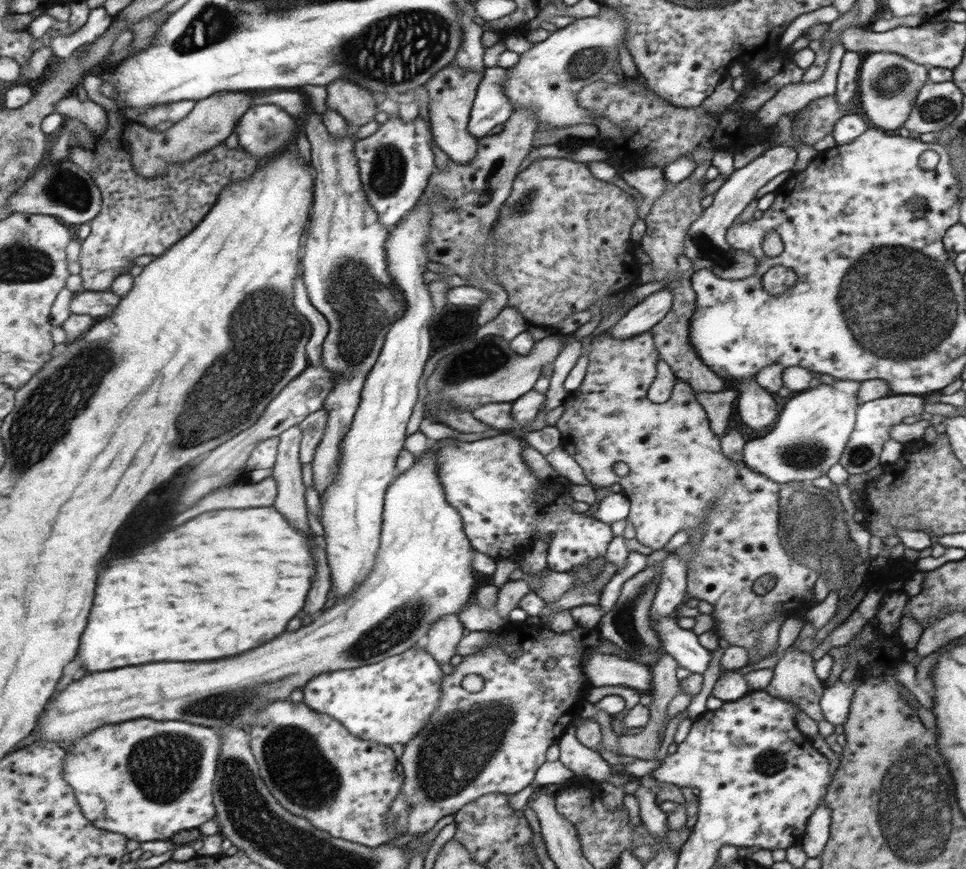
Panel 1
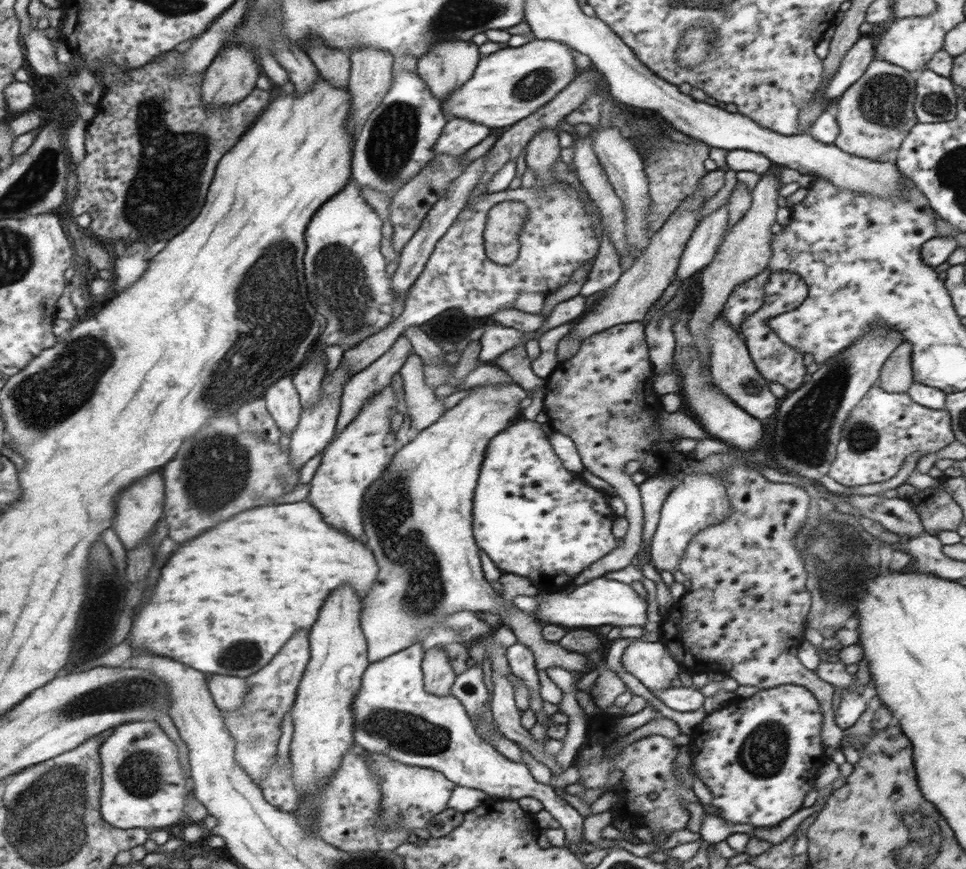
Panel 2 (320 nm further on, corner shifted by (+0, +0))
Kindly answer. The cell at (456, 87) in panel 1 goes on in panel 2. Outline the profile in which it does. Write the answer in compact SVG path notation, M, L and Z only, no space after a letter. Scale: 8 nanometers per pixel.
M445 39L436 42L426 55L422 55L417 60L417 73L423 77L427 87L431 89L431 93L437 99L448 99L474 76L475 68L482 58L478 52L478 47L471 40Z

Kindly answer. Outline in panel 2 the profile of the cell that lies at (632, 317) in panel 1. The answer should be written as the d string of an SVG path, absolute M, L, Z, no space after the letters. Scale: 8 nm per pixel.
M729 200L717 210L708 214L695 228L694 234L688 239L685 251L680 257L680 262L673 281L691 278L700 269L708 266L717 248L723 241L727 230L727 204Z

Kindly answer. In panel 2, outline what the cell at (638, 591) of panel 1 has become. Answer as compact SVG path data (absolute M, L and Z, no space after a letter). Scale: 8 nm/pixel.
M636 639L623 650L623 668L633 674L648 690L665 690L678 676L679 664L660 642Z

